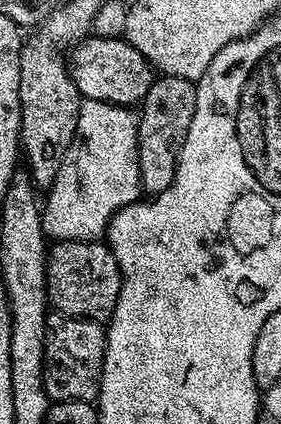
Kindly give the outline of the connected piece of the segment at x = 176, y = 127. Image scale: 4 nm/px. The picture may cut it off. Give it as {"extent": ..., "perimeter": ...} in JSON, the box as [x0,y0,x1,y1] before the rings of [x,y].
{"extent":[137,74,197,196],"perimeter":[[[168,74],[158,77],[148,94],[141,103],[141,116],[138,117],[137,132],[137,157],[139,158],[141,187],[144,193],[156,196],[167,188],[174,180],[174,170],[177,169],[177,160],[181,156],[181,148],[186,140],[187,130],[191,126],[191,118],[195,114],[195,102],[197,101],[196,85],[181,76]]]}

